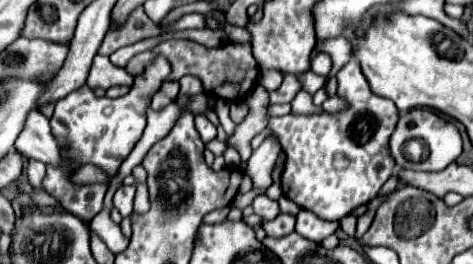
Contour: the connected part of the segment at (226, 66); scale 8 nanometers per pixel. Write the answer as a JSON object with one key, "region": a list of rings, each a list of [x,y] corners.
{"region":[[[167,40],[167,42],[159,44],[157,48],[153,48],[151,52],[137,54],[137,56],[131,58],[131,62],[127,64],[127,72],[133,74],[133,76],[135,76],[135,72],[141,72],[141,70],[143,70],[143,64],[147,64],[147,60],[149,60],[155,52],[163,52],[163,56],[167,56],[167,58],[171,60],[171,66],[173,66],[171,80],[179,80],[179,78],[185,76],[185,74],[193,74],[193,76],[201,78],[205,92],[211,92],[213,96],[223,98],[223,100],[243,98],[243,96],[255,86],[257,76],[259,76],[259,66],[255,64],[255,58],[253,58],[253,54],[251,54],[251,46],[247,46],[247,44],[239,46],[239,44],[229,42],[229,44],[225,44],[225,46],[205,50],[205,48],[201,48],[201,44],[189,42],[189,40]]]}

